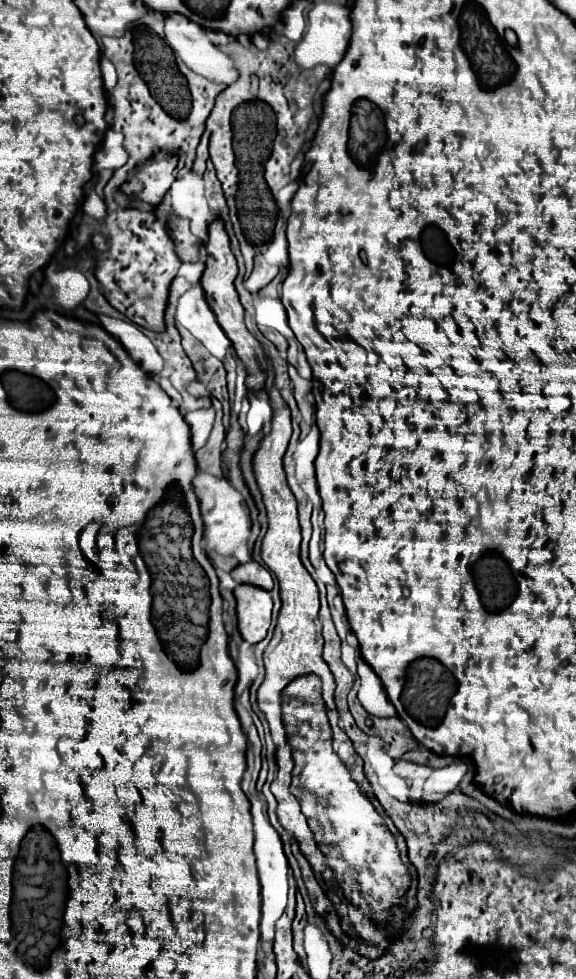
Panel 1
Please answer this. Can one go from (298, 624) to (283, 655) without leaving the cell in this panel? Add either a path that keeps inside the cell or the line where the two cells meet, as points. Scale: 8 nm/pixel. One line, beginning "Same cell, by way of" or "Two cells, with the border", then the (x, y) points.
Same cell, by way of (295, 634)

